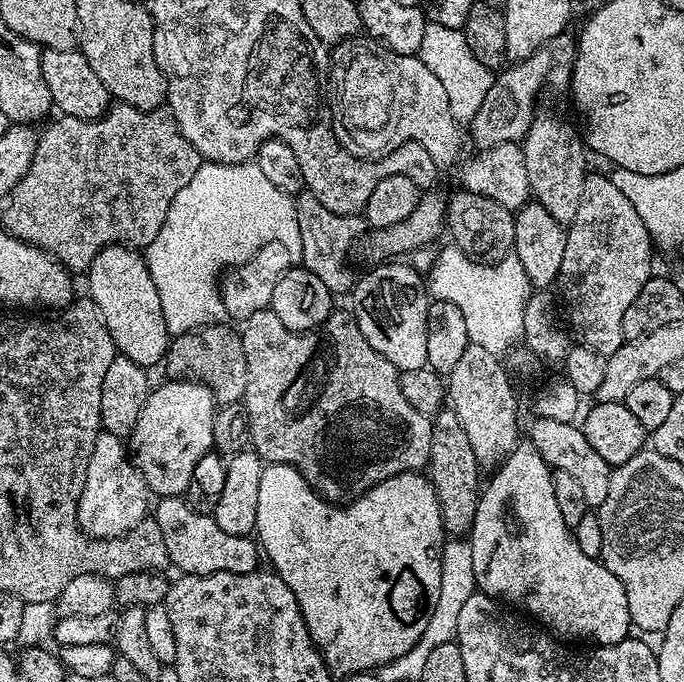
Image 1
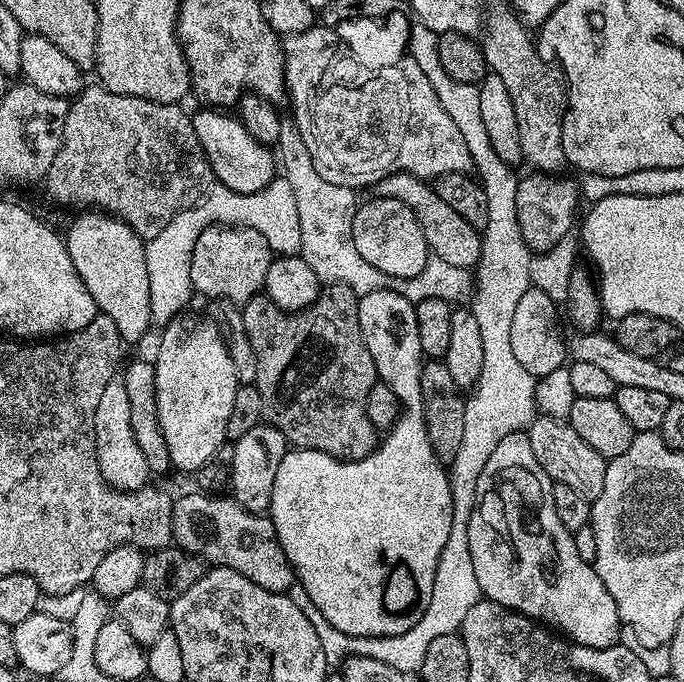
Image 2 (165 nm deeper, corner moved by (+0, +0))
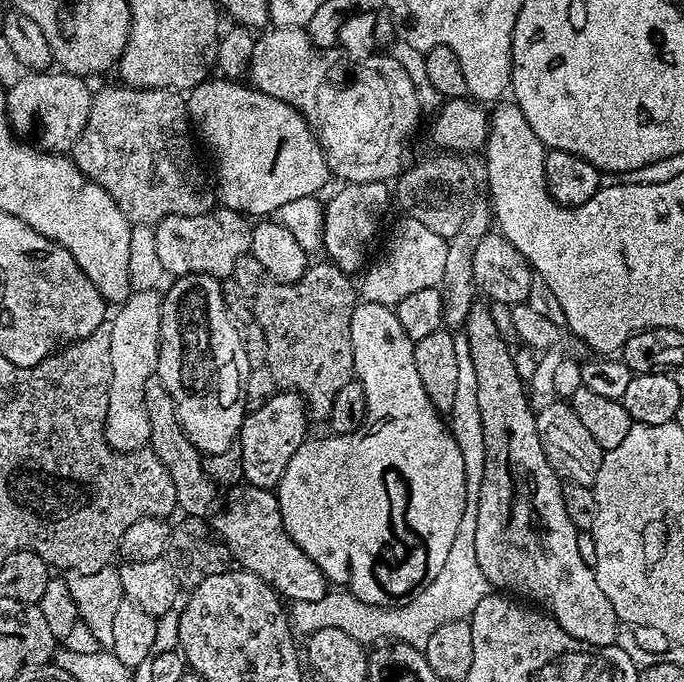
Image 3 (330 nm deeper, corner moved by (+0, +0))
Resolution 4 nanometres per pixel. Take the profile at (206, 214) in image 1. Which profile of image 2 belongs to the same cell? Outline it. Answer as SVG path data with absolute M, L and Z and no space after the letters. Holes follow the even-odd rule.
M285 178L271 180L265 188L254 194L238 194L223 186L213 187L199 204L193 206L193 208L182 210L177 216L170 218L170 222L166 222L166 227L162 229L162 234L158 234L153 240L145 243L146 270L150 274L150 314L152 315L153 325L169 324L175 316L180 315L189 307L188 299L194 296L192 279L190 278L190 262L194 254L194 244L198 242L198 234L202 234L202 230L206 230L212 224L257 229L261 232L262 238L266 238L266 242L271 246L273 253L281 256L295 256L300 252L302 246L297 199L294 196L294 190L291 189L290 183Z

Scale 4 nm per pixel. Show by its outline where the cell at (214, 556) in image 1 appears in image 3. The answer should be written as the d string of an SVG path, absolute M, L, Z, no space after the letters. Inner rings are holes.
M240 486L228 505L215 513L214 527L220 541L227 546L233 561L243 571L265 580L288 602L318 602L330 590L330 581L320 567L304 553L302 546L290 538L282 522L280 499L271 488Z

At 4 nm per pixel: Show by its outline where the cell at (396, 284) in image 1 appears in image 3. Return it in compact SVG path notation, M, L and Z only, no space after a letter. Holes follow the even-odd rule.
M357 303L354 314L350 318L350 342L354 350L354 376L364 383L366 390L366 404L368 416L364 424L356 432L347 432L341 436L327 434L321 440L305 439L302 446L290 458L290 466L286 466L286 474L282 474L280 483L275 489L277 498L280 499L282 510L282 522L302 546L302 550L316 563L333 585L343 586L347 591L353 592L362 602L382 606L383 608L399 608L400 605L418 598L434 578L438 578L442 565L450 546L454 542L454 534L458 534L458 522L462 522L462 510L466 510L466 466L462 466L462 450L458 448L458 442L452 436L451 427L446 423L445 417L430 402L426 396L426 390L422 390L422 378L418 378L418 370L414 370L414 358L412 357L412 345L414 341L402 330L398 323L395 311L386 304Z

